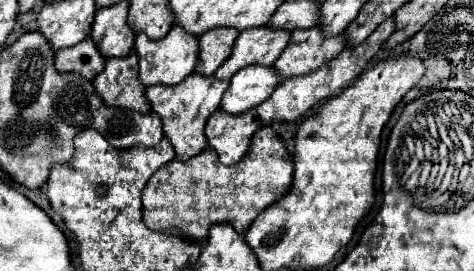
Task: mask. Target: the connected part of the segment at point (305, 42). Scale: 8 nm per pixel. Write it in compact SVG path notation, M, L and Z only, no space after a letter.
M320 26L308 30L296 30L292 32L290 44L276 60L274 68L280 72L282 80L292 76L302 76L330 62L344 48L346 46L344 40L340 40L340 36L324 40L324 36L320 36Z

